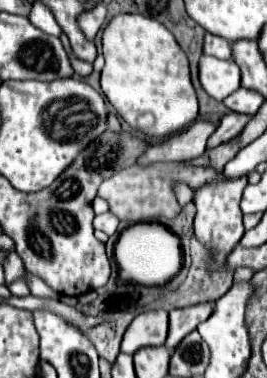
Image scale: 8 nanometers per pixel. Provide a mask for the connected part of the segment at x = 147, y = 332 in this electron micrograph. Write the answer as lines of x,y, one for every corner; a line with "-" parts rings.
145,311
133,319
129,329
125,331
121,353
133,355
143,347
163,345
167,337
167,311

